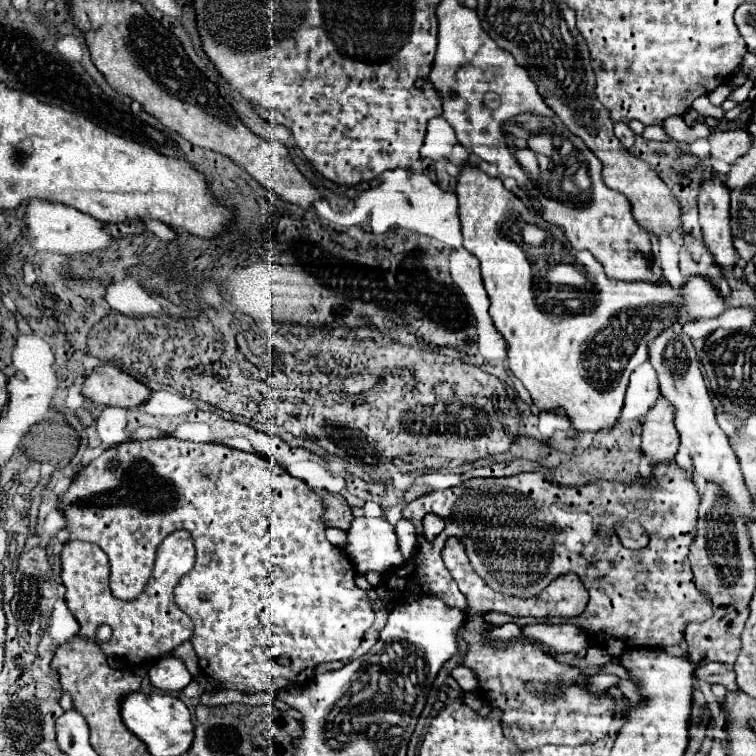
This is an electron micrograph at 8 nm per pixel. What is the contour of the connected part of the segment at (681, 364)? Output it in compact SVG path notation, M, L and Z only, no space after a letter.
M668 327L648 343L648 357L652 367L658 373L660 393L676 407L676 429L680 433L682 445L688 447L692 455L696 473L702 475L706 481L720 485L728 493L728 497L732 497L732 501L736 501L736 505L740 505L740 509L748 513L748 509L754 507L754 501L748 489L744 489L740 463L736 461L736 455L728 443L728 437L716 423L714 405L706 391L704 377L700 373L700 361L690 337L688 335L682 337L682 333L676 333L674 327Z

